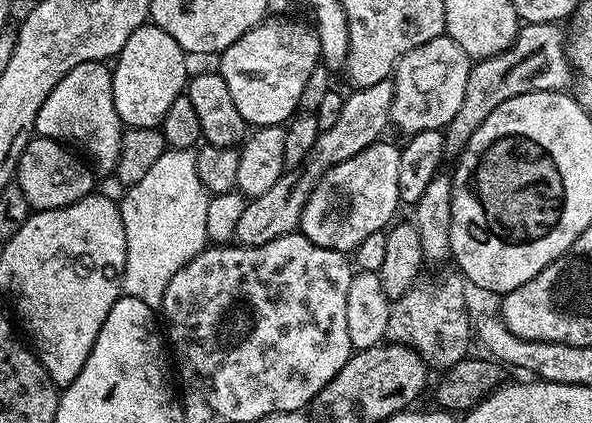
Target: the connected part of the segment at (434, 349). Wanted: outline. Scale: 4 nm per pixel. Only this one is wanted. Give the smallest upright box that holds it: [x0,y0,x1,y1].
[388,271,475,370]

